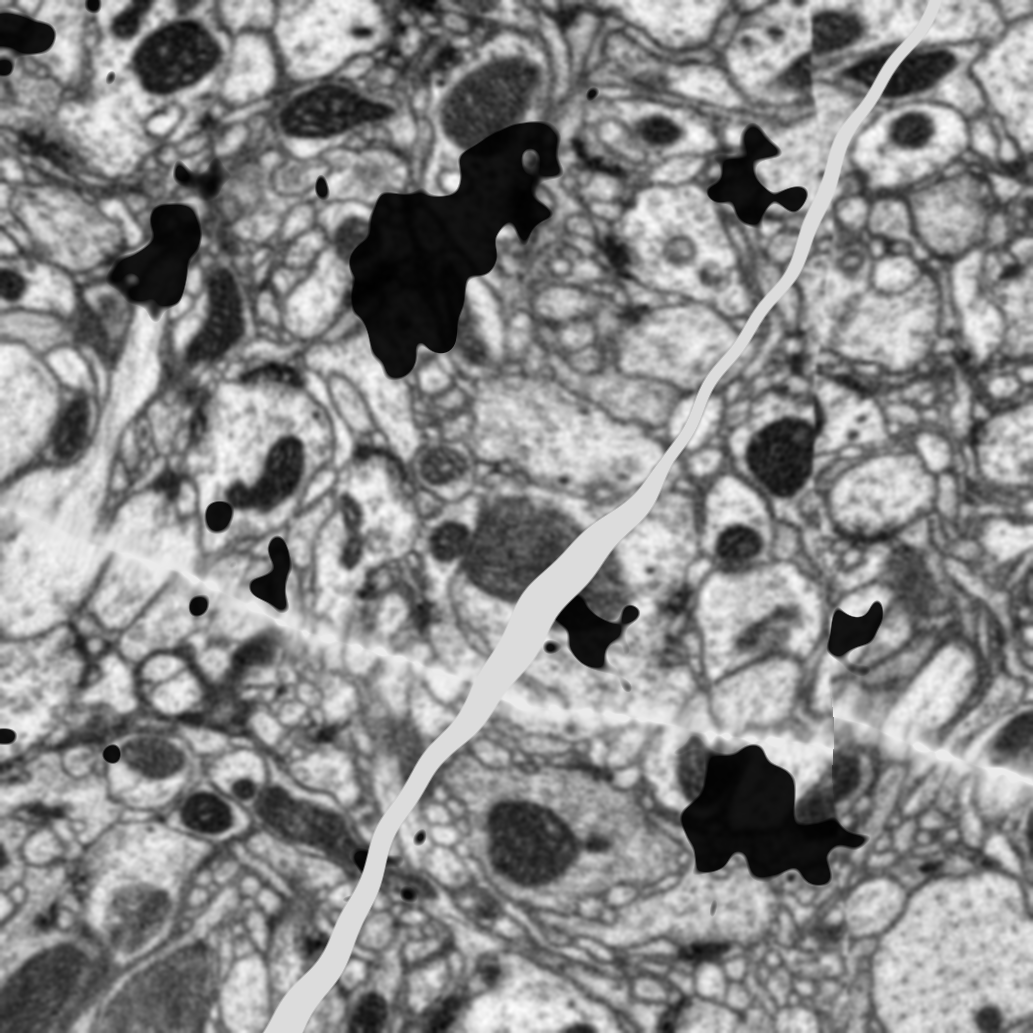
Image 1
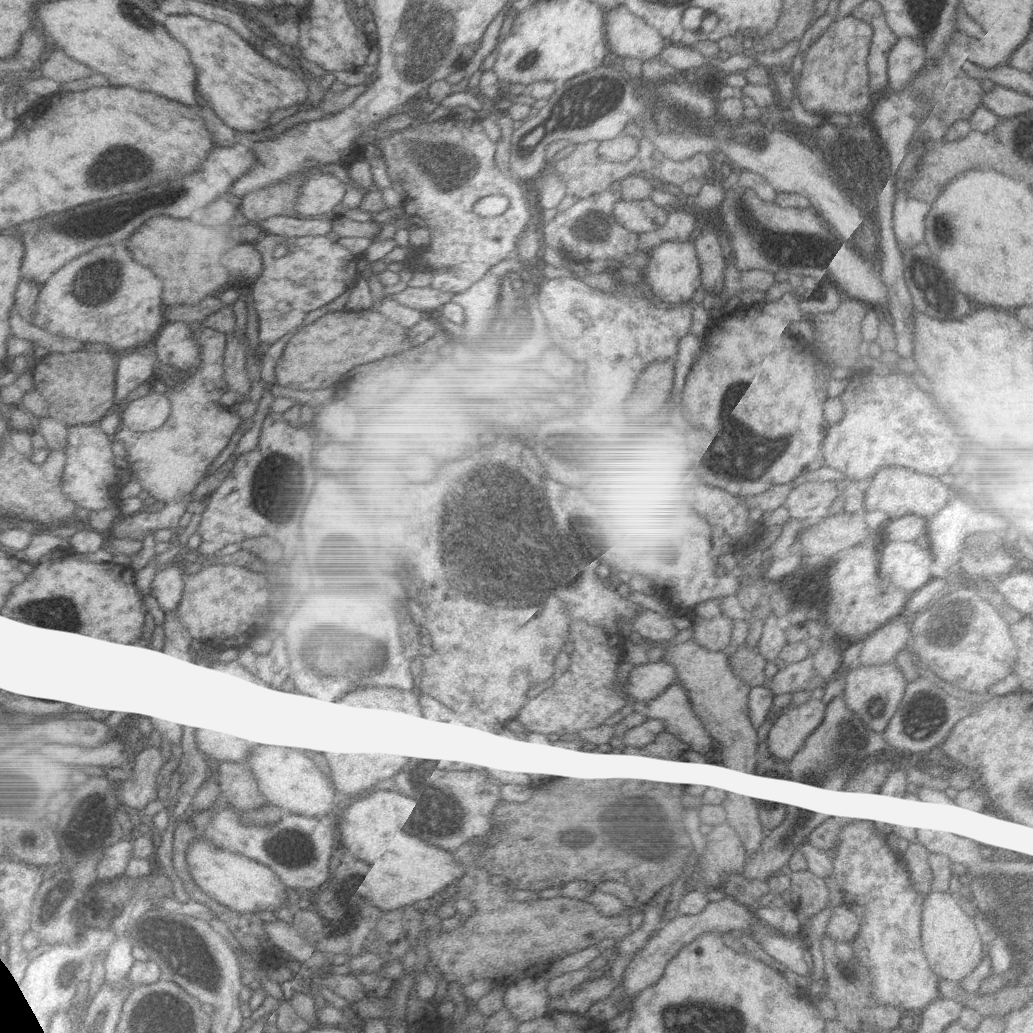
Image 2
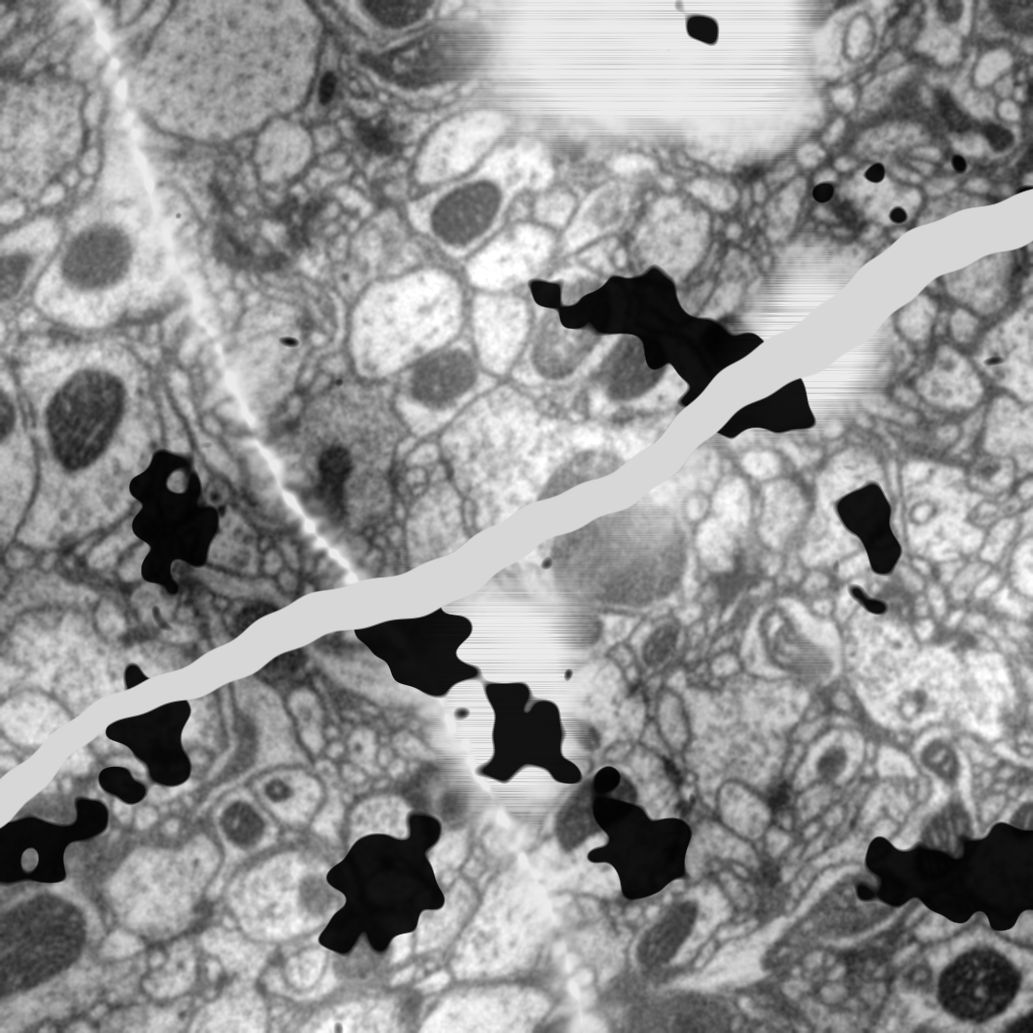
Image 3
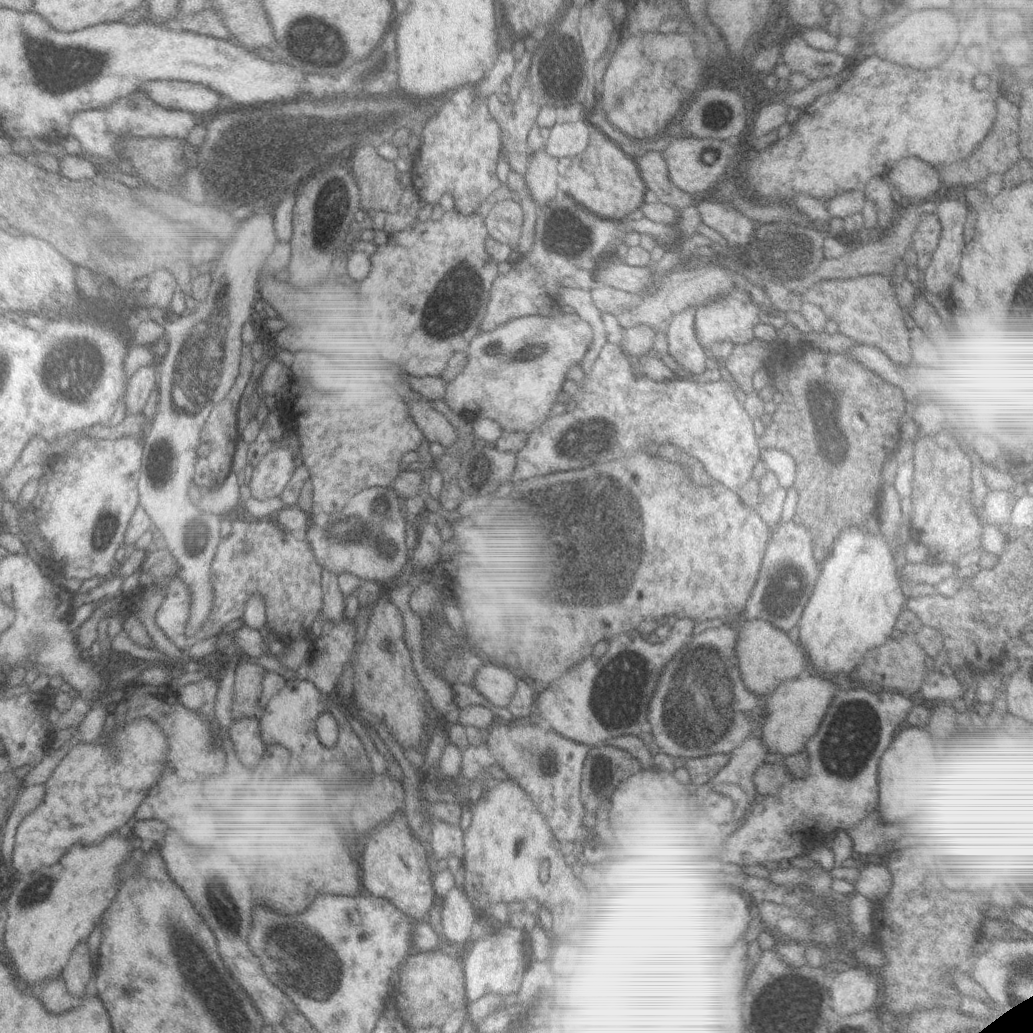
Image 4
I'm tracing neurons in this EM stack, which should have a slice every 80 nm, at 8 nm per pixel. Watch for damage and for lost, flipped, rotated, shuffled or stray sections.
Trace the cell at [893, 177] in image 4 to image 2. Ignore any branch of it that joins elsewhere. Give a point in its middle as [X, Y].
[844, 924]

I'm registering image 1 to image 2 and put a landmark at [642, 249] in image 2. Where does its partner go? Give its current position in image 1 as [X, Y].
[322, 275]

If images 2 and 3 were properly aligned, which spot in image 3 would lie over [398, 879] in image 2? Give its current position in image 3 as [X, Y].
[388, 315]

